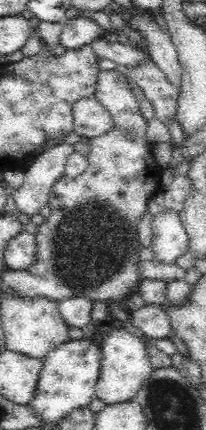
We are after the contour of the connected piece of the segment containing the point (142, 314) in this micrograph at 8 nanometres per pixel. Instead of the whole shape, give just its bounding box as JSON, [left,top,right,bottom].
[131,303,173,341]

